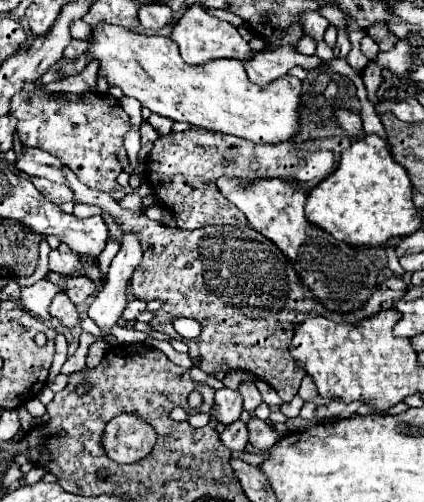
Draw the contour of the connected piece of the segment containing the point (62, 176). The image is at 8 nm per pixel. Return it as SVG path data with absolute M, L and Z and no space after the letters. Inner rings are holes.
M22 146L16 168L28 176L40 176L70 186L76 202L100 206L106 214L112 214L120 222L122 232L138 232L144 248L144 260L138 270L134 270L132 294L144 302L162 302L162 308L154 312L152 328L188 344L190 358L196 368L206 374L226 374L232 370L250 372L268 382L284 402L292 400L302 378L306 376L306 370L298 368L298 362L288 352L294 324L318 314L334 322L356 324L360 318L376 314L384 300L398 300L406 290L406 282L400 276L390 276L372 292L364 308L348 313L331 312L314 298L310 288L302 284L290 260L278 252L278 246L248 224L204 226L198 230L164 226L150 220L146 214L122 210L112 196L84 186L54 154L40 148ZM180 316L200 322L200 336L180 336L172 326L172 318Z

